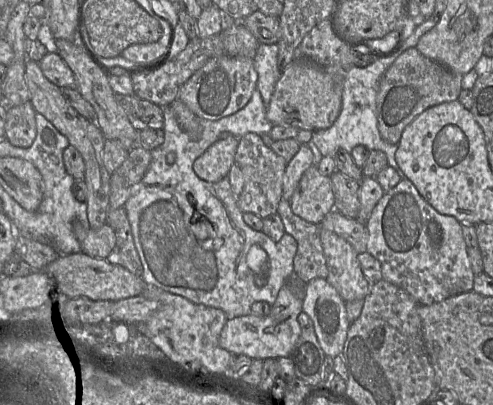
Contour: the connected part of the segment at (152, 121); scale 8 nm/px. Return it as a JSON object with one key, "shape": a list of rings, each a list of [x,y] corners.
{"shape":[[[135,93],[132,95],[116,94],[116,100],[138,131],[164,127],[163,107],[140,98]]]}

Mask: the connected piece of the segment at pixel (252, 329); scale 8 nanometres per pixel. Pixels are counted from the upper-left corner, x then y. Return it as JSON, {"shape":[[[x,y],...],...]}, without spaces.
{"shape":[[[284,284],[268,315],[255,316],[251,313],[227,319],[220,333],[219,345],[230,353],[252,359],[288,357],[301,334],[298,315],[303,311],[302,304],[303,300],[293,293],[288,284]]]}

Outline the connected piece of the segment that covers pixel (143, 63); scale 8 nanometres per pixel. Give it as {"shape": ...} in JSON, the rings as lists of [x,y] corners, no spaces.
{"shape":[[[160,16],[158,21],[163,27],[163,35],[157,42],[133,44],[122,52],[121,55],[124,58],[136,63],[133,67],[141,68],[150,66],[158,63],[164,57],[170,42],[171,24]]]}

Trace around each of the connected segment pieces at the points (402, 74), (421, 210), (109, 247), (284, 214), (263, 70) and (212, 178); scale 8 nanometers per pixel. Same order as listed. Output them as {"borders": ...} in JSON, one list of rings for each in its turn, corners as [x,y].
{"borders":[[[[416,47],[399,55],[382,75],[376,97],[376,116],[381,138],[389,144],[400,141],[405,127],[427,108],[458,99],[462,76],[423,56]]],[[[407,178],[384,193],[368,218],[367,252],[381,264],[382,279],[410,294],[420,305],[432,305],[453,295],[473,290],[475,274],[467,253],[462,224],[453,216],[440,214]]],[[[74,220],[73,232],[82,252],[91,257],[106,259],[116,245],[116,235],[108,224],[99,229],[86,229],[81,221]]],[[[281,199],[277,213],[284,224],[285,232],[297,242],[294,257],[294,276],[307,284],[313,279],[328,276],[328,268],[320,239],[320,225],[305,221],[293,213],[290,200]]],[[[259,44],[253,60],[258,74],[257,89],[267,107],[281,76],[281,70],[278,67],[278,45]]],[[[225,136],[213,143],[193,163],[196,175],[207,182],[215,183],[226,177],[234,162],[240,138]]]]}

